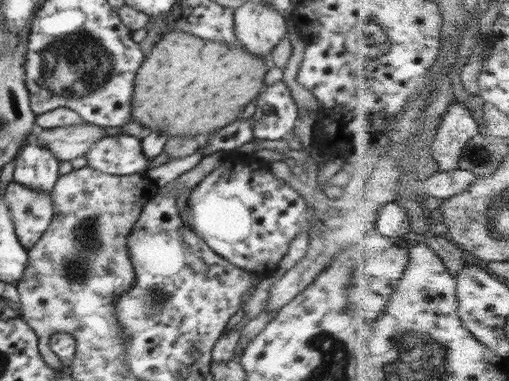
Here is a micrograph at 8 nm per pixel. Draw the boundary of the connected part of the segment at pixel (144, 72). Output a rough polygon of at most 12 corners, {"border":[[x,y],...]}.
{"border":[[171,32],[137,71],[131,121],[223,128],[271,59]]}

